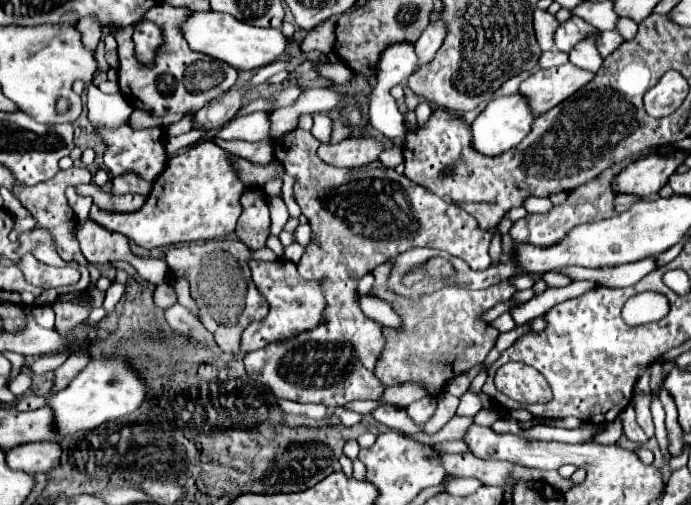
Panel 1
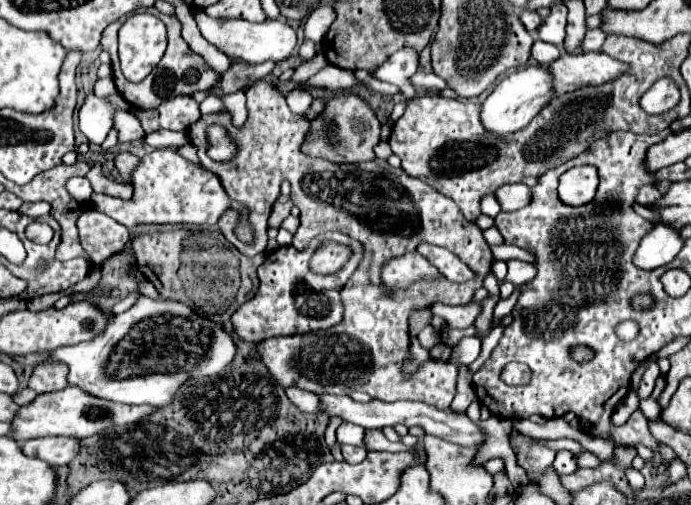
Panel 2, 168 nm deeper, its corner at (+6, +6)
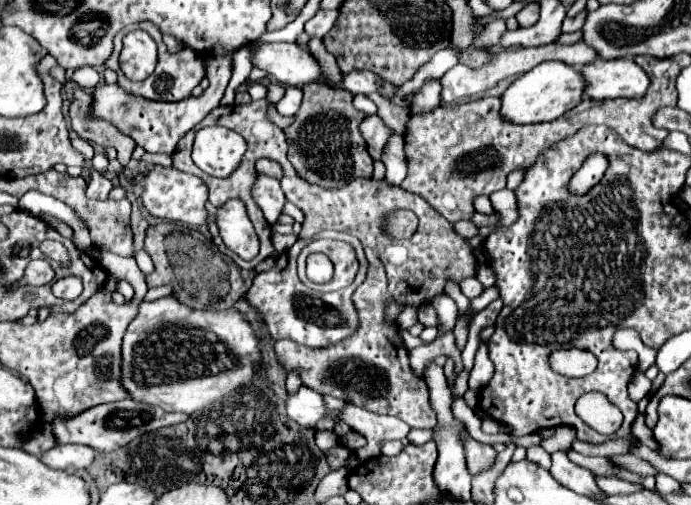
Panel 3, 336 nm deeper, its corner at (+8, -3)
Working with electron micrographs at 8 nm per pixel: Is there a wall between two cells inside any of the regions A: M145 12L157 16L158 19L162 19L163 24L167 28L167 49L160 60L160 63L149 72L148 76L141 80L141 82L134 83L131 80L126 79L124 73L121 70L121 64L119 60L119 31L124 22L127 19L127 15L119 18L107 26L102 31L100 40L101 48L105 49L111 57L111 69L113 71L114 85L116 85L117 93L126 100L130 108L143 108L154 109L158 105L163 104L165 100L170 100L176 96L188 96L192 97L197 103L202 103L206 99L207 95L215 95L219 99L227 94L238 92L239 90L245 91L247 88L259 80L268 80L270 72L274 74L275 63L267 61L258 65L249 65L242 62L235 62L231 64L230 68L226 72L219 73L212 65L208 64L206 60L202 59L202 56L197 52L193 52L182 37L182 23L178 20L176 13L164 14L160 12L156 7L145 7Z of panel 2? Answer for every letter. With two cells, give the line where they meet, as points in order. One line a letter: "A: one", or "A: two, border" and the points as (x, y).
A: two, border (221, 73), (218, 81), (208, 90), (196, 91), (190, 96)

